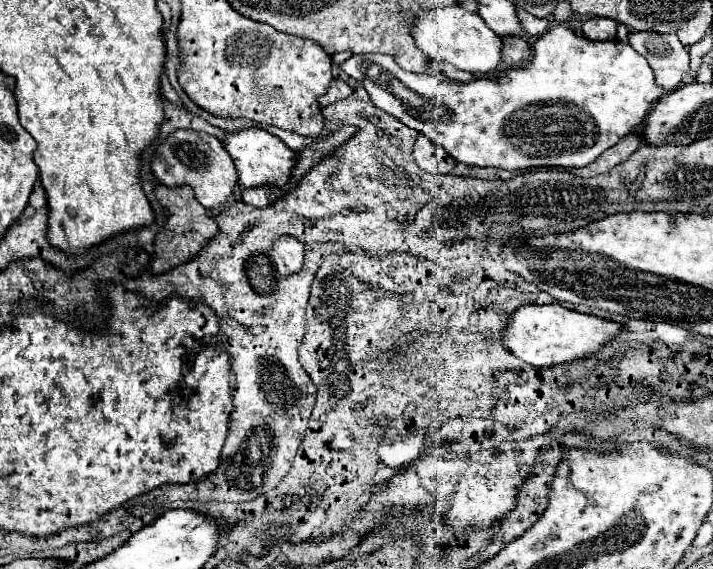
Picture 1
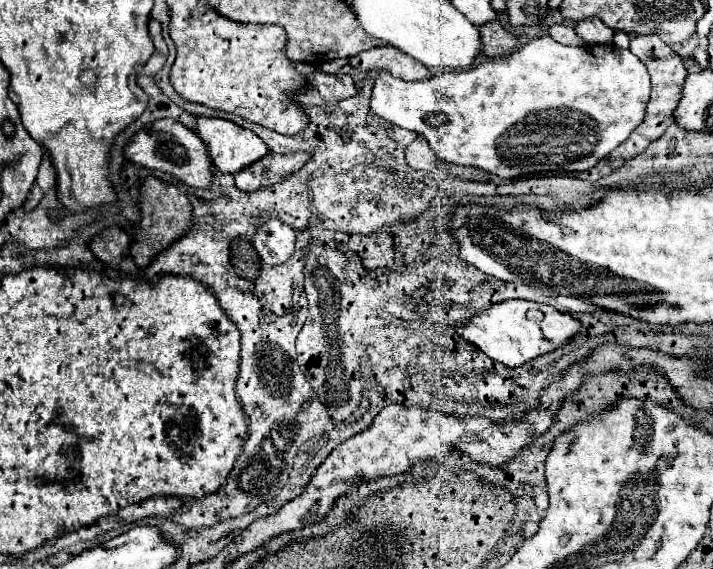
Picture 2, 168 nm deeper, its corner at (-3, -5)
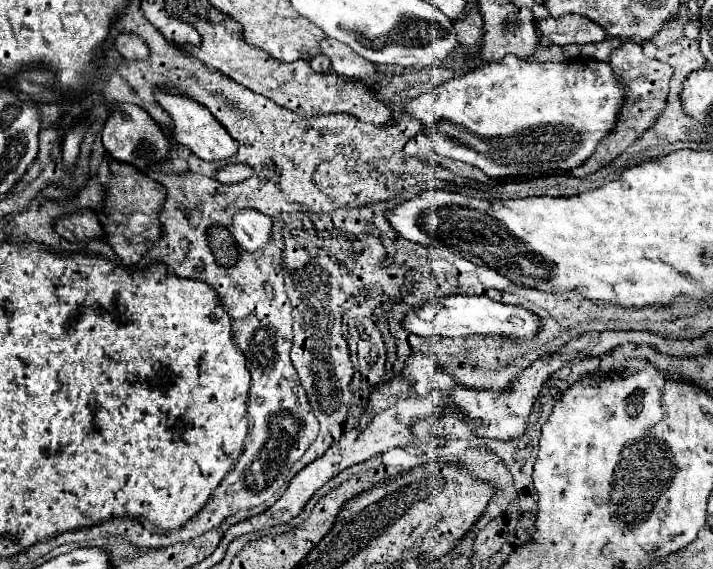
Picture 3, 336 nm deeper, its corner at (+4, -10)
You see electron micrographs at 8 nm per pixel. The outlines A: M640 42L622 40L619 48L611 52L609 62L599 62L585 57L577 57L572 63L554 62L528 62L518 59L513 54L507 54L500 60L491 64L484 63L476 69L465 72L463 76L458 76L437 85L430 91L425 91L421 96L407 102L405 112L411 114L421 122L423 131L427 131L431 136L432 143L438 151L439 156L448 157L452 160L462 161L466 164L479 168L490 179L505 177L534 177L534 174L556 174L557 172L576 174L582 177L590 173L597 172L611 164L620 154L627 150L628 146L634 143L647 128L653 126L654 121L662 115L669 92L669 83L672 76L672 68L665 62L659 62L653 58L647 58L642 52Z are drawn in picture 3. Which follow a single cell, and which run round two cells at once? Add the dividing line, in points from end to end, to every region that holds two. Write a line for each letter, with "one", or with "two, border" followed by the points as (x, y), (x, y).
A: two, border (608, 63), (623, 88), (623, 99), (615, 123), (593, 152), (573, 169)

